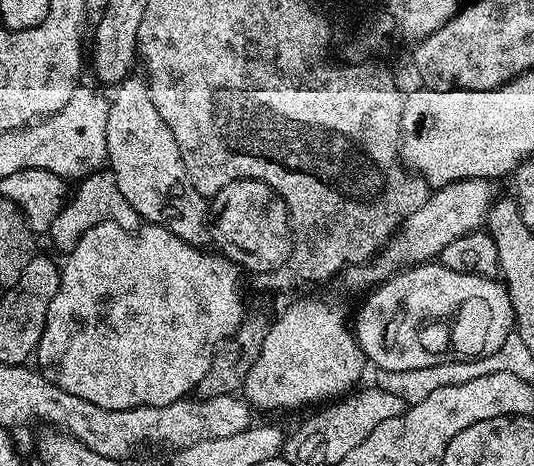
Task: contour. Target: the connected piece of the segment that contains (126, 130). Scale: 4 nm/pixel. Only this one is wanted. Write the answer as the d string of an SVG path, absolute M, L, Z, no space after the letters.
M130 73L116 87L115 93L107 116L107 166L118 181L124 199L141 220L170 230L187 244L204 247L209 238L205 231L209 222L205 215L206 195L198 192L185 171L181 146L151 100L148 81L140 73Z

